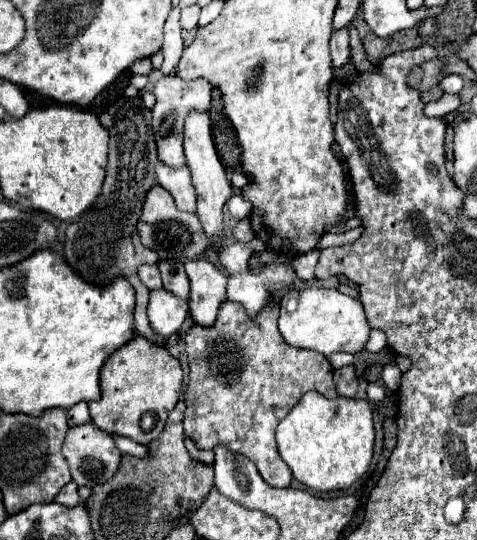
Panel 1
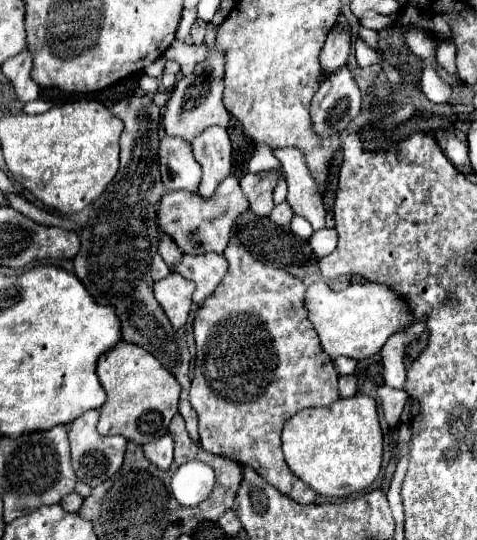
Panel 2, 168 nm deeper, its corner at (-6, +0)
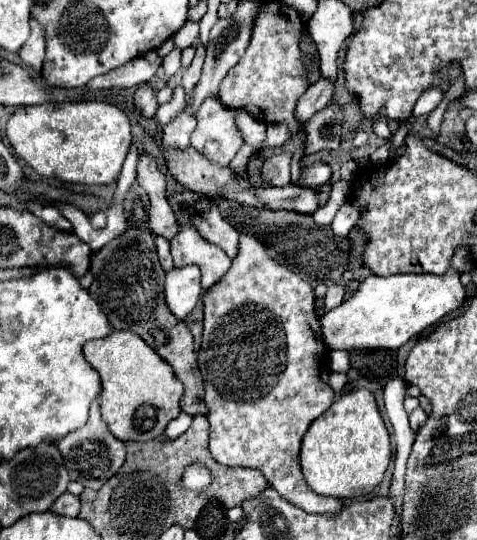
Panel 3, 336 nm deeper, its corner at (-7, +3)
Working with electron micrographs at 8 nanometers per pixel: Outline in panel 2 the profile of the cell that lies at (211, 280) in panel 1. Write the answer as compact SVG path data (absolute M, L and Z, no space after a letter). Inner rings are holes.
M203 253L203 255L183 255L181 263L177 263L173 271L195 281L197 289L193 293L193 303L201 305L221 283L223 275L227 273L227 267L229 265L223 255Z

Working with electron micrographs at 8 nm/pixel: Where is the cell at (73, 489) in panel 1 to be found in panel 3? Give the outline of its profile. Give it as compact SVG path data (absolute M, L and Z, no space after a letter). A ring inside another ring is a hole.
M66 492L52 504L50 510L58 512L58 514L64 514L64 516L78 516L78 512L80 512L80 498L70 494L70 492Z

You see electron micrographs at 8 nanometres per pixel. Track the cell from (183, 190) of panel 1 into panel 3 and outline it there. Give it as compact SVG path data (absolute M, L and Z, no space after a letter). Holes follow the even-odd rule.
M182 112L164 128L160 152L164 154L168 150L186 150L190 146L190 134L194 128L196 128L196 116L190 116L190 112Z

